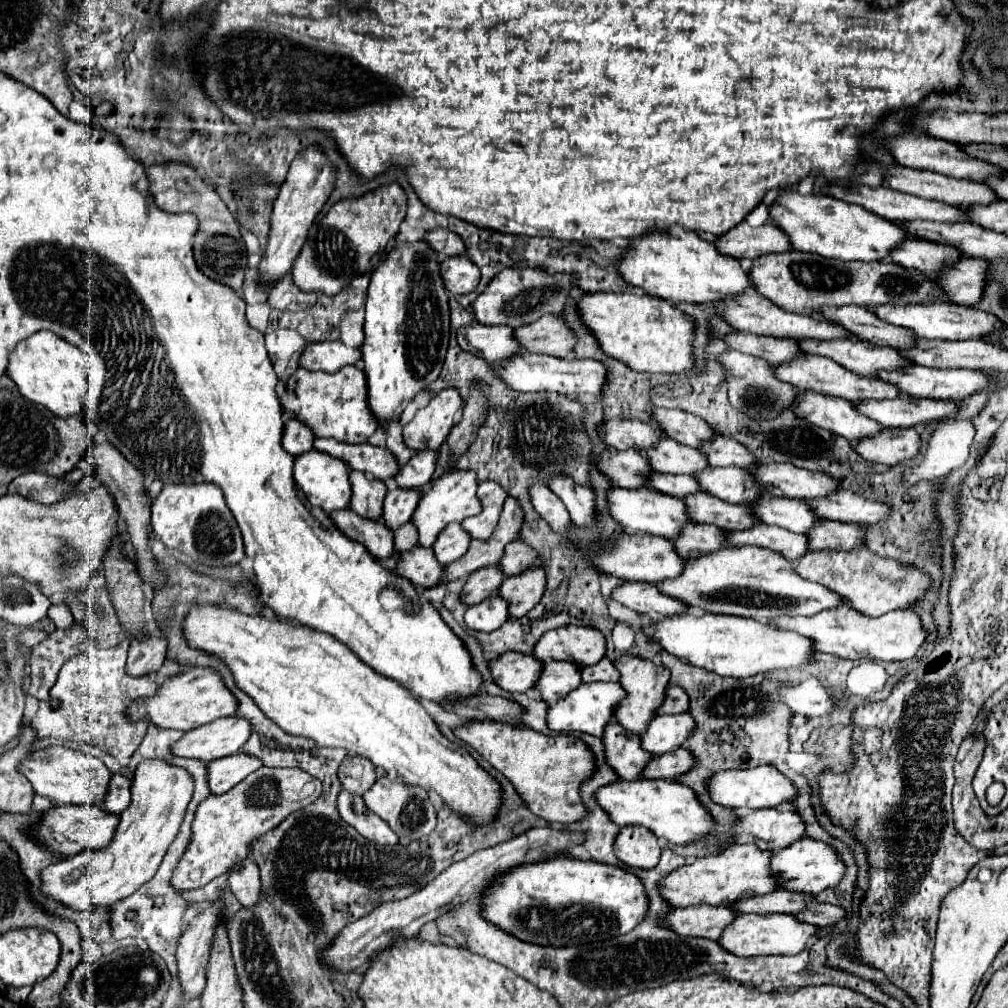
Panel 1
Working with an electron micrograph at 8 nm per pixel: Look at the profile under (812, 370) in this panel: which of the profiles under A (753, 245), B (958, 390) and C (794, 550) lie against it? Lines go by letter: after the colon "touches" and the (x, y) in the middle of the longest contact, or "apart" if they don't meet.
A: apart
B: touches (890, 383)
C: apart

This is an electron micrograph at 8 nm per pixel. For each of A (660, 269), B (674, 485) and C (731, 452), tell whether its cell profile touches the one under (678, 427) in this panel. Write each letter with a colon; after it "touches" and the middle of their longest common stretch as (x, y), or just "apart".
A: apart
B: apart
C: touches (707, 442)

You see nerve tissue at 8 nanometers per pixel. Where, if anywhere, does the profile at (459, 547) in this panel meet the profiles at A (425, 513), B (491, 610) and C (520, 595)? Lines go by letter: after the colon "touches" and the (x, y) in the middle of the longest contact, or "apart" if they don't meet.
A: touches (442, 529)
B: apart
C: apart

